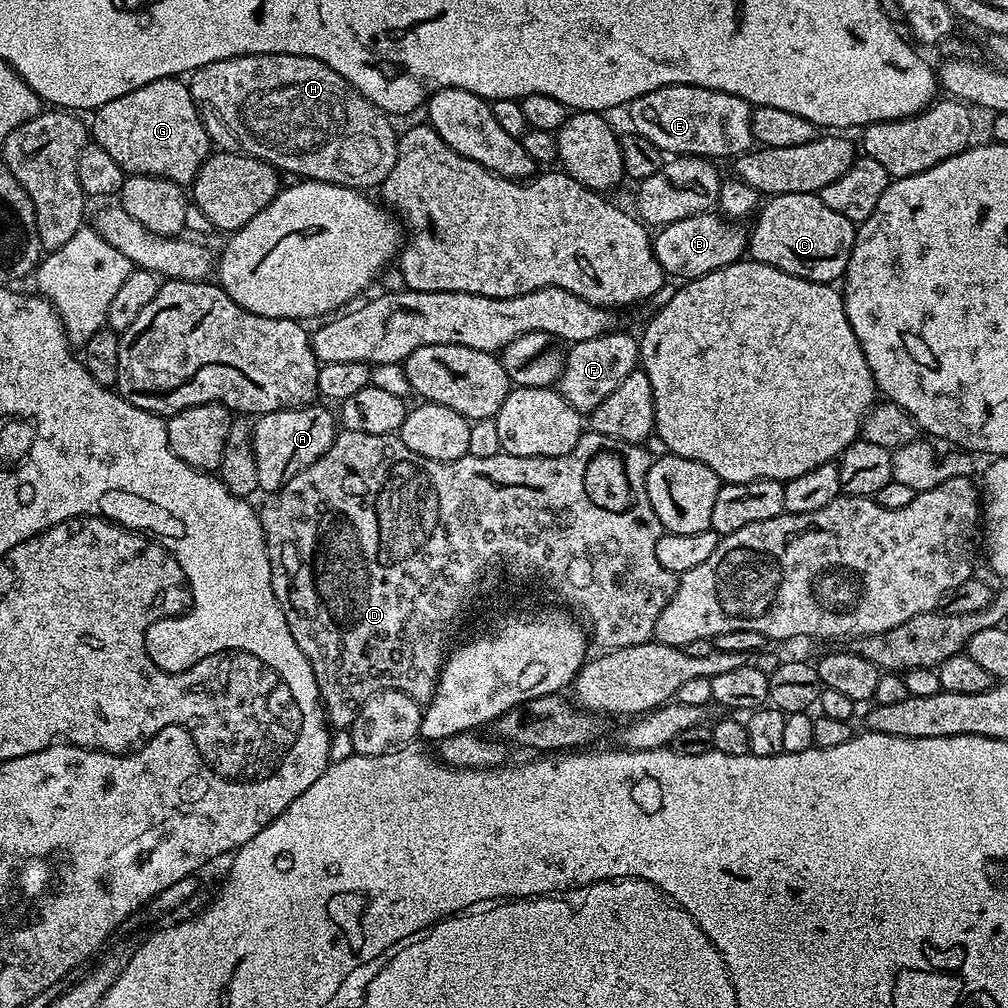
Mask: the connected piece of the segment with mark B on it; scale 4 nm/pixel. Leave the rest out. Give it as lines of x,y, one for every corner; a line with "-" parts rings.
712,210
670,222
652,236
654,258
658,258
658,266
662,266
665,277
677,276
680,282
697,280
722,266
730,266
748,252
750,232
744,226

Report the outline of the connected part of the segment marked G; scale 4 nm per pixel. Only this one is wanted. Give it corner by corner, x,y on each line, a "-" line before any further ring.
167,76
114,102
106,102
91,113
90,136
129,176
161,176
181,186
191,185
214,145
200,117
201,109
183,79

